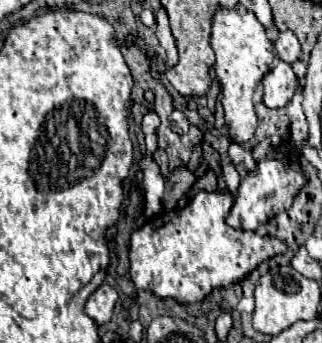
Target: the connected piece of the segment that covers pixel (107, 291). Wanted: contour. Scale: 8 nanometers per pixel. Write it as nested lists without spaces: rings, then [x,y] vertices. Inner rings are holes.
[[[101,284],[87,300],[85,312],[91,316],[97,324],[107,324],[113,316],[113,308],[117,302],[117,292],[109,284]]]

